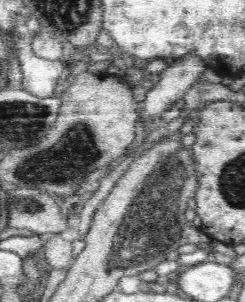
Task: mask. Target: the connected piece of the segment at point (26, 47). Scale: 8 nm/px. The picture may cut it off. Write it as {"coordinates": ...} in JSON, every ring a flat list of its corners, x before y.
{"coordinates":[[16,32,17,56,23,73,22,88,40,97,54,95,54,90,64,78,70,64,65,60,52,60,39,57,31,48,33,33]]}

